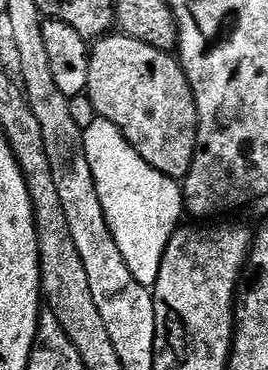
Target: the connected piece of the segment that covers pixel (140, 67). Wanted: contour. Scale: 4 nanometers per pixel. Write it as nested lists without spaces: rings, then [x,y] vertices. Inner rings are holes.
[[[110,32],[92,43],[89,80],[97,85],[96,113],[121,129],[129,147],[148,166],[162,172],[192,168],[198,143],[197,105],[189,79],[172,53]]]

